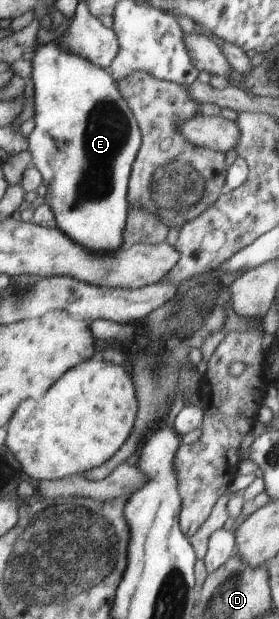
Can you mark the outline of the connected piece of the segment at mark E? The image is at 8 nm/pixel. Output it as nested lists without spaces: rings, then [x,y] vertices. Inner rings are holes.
[[[36,39],[34,46],[34,55],[29,58],[35,99],[35,127],[28,137],[28,151],[32,155],[30,166],[42,175],[47,187],[45,203],[52,210],[58,229],[92,253],[112,253],[124,243],[129,212],[128,183],[141,146],[140,127],[109,69],[96,67],[82,55],[72,55],[62,49],[56,39],[45,44],[39,44]]]

